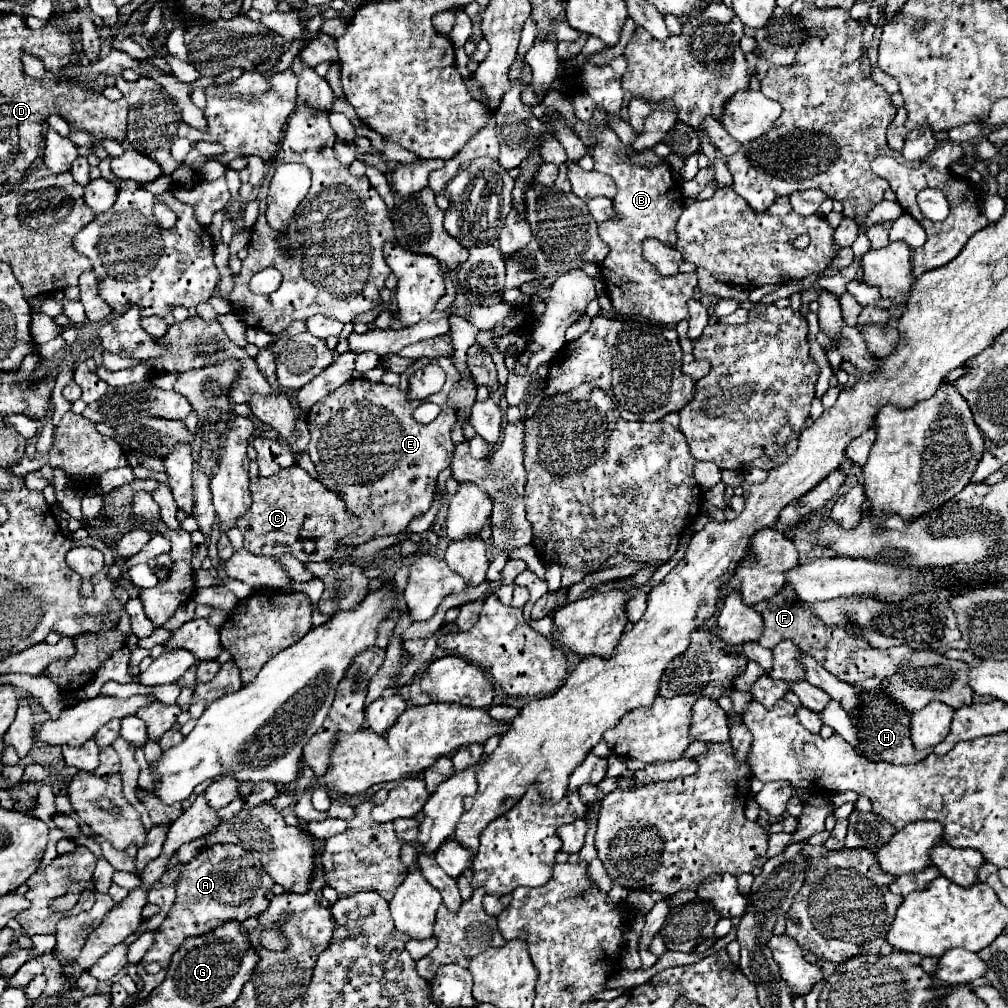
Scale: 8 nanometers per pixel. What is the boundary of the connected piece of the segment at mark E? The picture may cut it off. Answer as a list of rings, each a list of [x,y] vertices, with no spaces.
[[[448,356],[422,358],[414,362],[412,372],[426,364],[438,364],[446,372],[444,388],[428,398],[428,402],[442,408],[438,418],[430,424],[418,424],[412,418],[420,400],[408,400],[408,374],[402,374],[404,382],[400,386],[376,384],[364,378],[350,380],[308,410],[308,454],[316,466],[318,480],[342,494],[340,498],[346,502],[348,512],[360,520],[360,528],[352,536],[344,536],[340,544],[358,546],[378,536],[400,534],[412,518],[424,514],[432,504],[436,476],[454,456],[450,426],[456,414],[446,400],[450,390],[460,382],[460,372]]]

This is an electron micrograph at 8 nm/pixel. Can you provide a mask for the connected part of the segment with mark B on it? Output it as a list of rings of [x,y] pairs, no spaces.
[[[610,128],[596,132],[596,144],[598,148],[592,154],[594,170],[612,176],[618,186],[618,194],[612,200],[616,212],[614,218],[598,224],[598,236],[610,248],[608,256],[598,264],[598,268],[612,308],[620,314],[642,314],[644,318],[662,324],[678,324],[680,320],[688,320],[686,302],[692,298],[692,292],[698,286],[697,273],[660,276],[642,256],[642,242],[648,238],[656,238],[668,246],[676,244],[674,228],[684,208],[680,182],[674,178],[666,160],[658,162],[656,166],[632,164],[628,156],[622,156],[628,146],[624,146]]]

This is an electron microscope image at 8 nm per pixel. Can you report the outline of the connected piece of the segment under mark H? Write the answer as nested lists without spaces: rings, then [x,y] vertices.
[[[872,690],[872,692],[860,692],[860,712],[852,718],[852,724],[858,732],[860,744],[854,748],[860,756],[872,760],[872,762],[890,762],[890,764],[912,764],[922,758],[926,758],[932,748],[916,750],[916,746],[910,740],[910,712],[902,710],[884,690]]]

